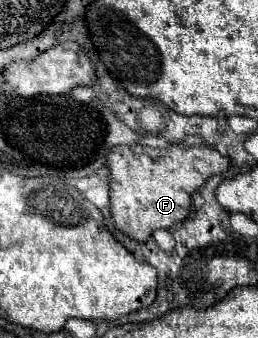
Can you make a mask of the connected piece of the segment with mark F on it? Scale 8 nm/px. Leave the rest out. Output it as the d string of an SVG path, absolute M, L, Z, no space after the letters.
M141 144L119 146L109 156L111 210L117 230L137 242L147 242L159 228L181 226L193 214L193 194L215 174L231 168L231 158L211 146L149 148Z

